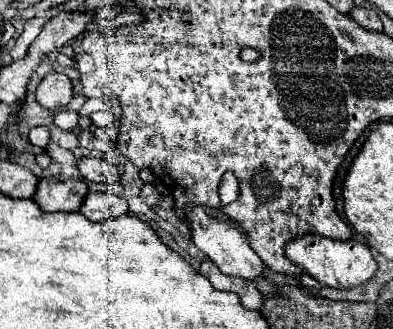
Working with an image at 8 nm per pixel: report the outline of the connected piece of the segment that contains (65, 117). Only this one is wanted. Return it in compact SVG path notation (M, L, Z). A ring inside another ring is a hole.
M64 108L60 112L54 112L52 120L54 120L54 126L58 126L60 130L72 130L78 124L78 114L74 110Z

